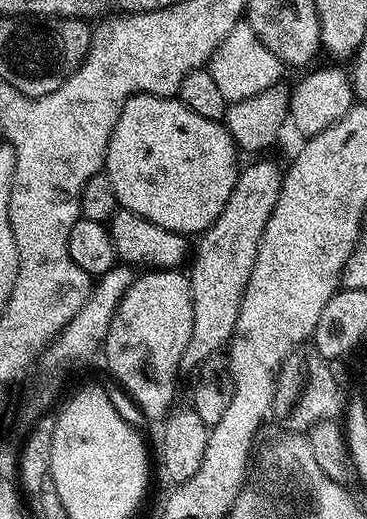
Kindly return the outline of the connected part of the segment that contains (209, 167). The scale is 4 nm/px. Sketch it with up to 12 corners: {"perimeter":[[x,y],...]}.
{"perimeter":[[133,96],[103,174],[163,230],[213,225],[239,171],[224,123]]}

